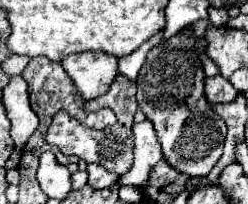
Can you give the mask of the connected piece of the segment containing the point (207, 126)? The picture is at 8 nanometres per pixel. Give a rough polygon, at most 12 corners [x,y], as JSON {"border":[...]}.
{"border":[[185,33],[153,47],[139,109],[163,159],[207,175],[227,127],[209,109]]}

